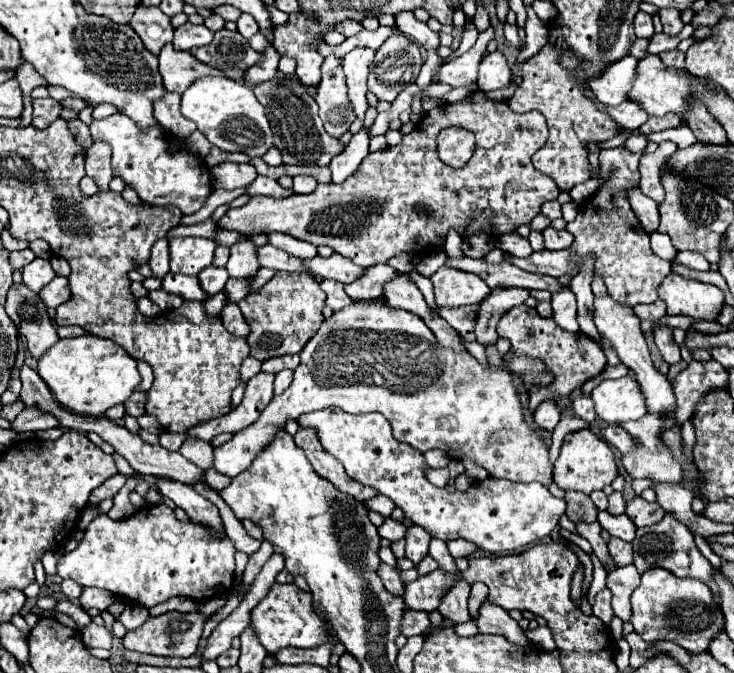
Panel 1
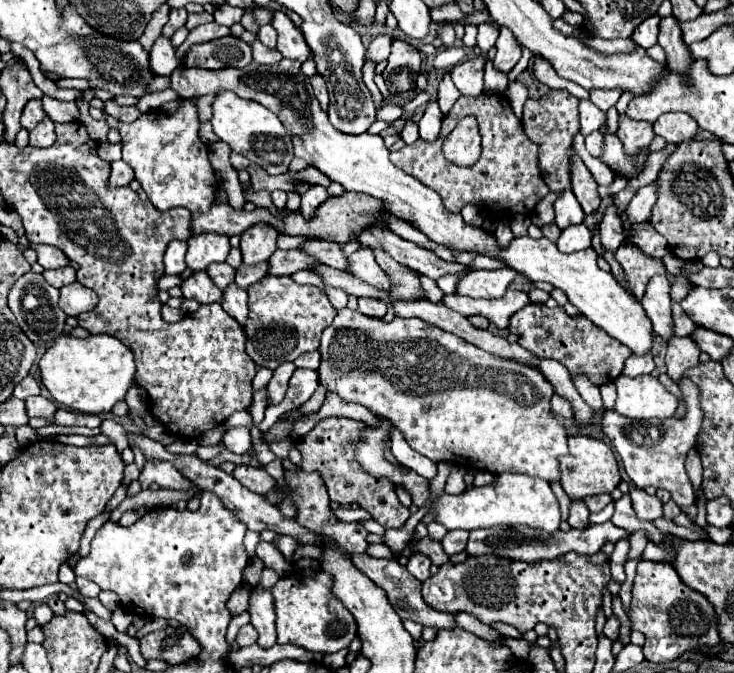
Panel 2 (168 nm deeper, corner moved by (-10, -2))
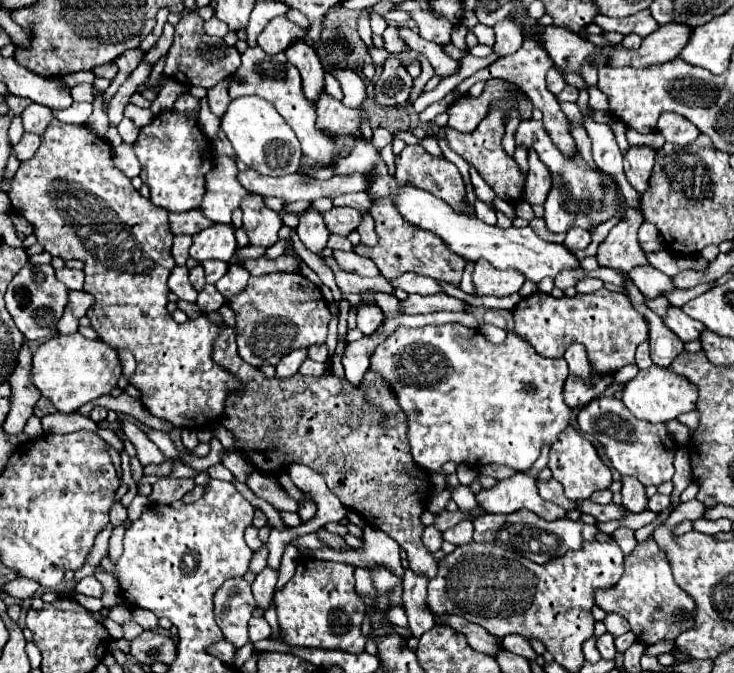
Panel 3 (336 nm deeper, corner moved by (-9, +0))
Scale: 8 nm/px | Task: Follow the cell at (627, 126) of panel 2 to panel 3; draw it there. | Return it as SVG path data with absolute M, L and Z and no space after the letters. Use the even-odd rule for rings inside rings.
M631 145L623 157L625 175L639 193L647 189L653 163L655 163L655 151L649 145Z

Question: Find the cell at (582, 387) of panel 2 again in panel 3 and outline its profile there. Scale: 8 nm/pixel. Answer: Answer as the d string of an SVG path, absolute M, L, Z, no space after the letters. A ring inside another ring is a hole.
M573 343L567 347L565 351L565 361L569 365L569 373L583 379L585 383L591 381L591 365L587 361L587 353L585 353L585 347L579 345L579 343Z

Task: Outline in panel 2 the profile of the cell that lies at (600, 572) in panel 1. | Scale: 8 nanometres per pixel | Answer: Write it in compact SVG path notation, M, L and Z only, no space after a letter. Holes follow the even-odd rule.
M610 521L600 523L600 525L588 525L584 529L556 531L552 535L540 533L530 527L490 527L490 529L472 529L466 551L468 551L468 555L496 553L500 557L510 557L510 559L520 559L520 561L542 561L542 559L562 557L570 551L582 553L582 555L592 555L592 553L598 553L606 541L616 543L622 537L628 537L624 533L624 529L616 529L616 525L612 525Z

